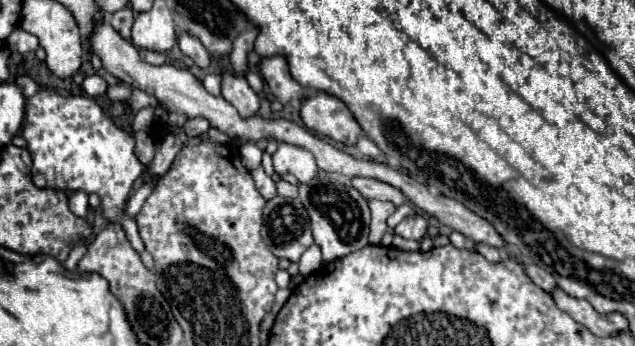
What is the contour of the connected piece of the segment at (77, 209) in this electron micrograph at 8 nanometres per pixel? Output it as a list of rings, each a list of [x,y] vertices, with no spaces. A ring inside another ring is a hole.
[[[76,191],[70,195],[70,209],[72,213],[76,213],[78,217],[84,217],[88,215],[88,195],[82,193],[82,191]]]

